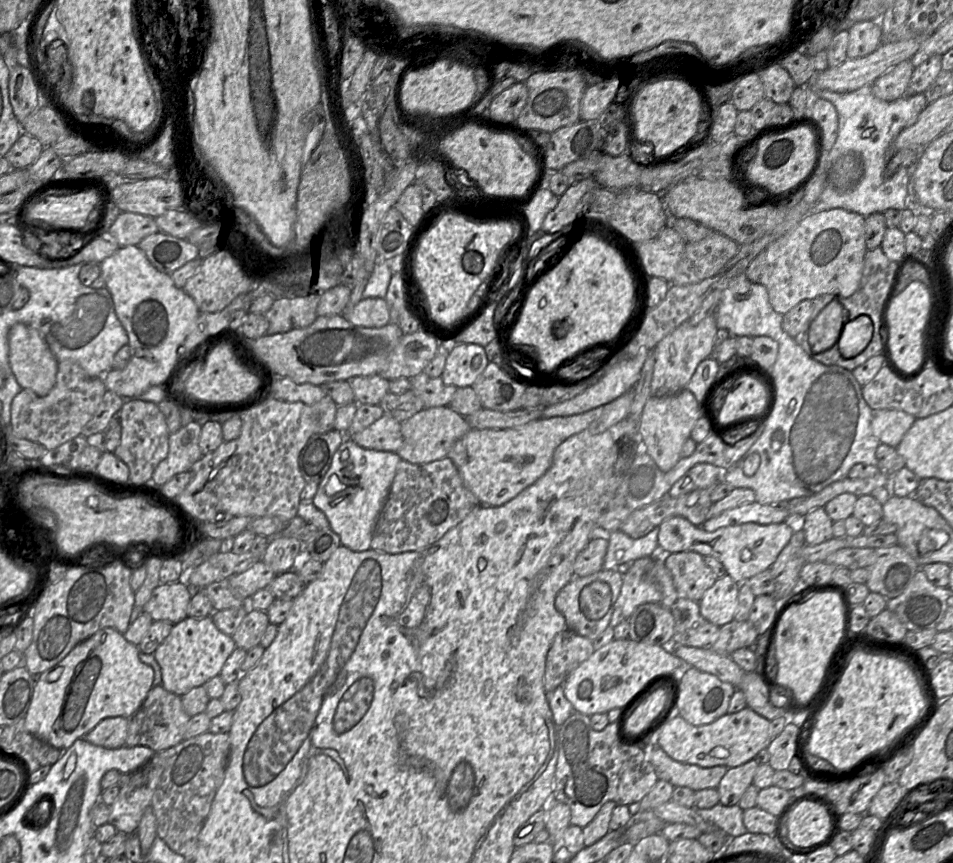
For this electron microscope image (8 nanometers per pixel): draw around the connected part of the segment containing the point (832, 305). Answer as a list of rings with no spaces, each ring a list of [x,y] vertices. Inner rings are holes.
[[[838,301],[830,302],[810,327],[809,343],[815,352],[830,349],[837,342],[847,320],[847,311]]]

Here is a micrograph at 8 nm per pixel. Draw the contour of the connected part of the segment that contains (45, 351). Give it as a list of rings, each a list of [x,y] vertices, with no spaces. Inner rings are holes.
[[[23,323],[14,324],[8,333],[9,365],[23,389],[32,390],[40,397],[46,396],[56,383],[58,360],[50,350],[42,334]]]

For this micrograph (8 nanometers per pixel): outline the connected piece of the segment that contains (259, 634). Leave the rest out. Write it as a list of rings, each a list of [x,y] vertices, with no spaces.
[[[249,609],[232,638],[238,648],[249,651],[260,645],[270,624],[266,611]]]

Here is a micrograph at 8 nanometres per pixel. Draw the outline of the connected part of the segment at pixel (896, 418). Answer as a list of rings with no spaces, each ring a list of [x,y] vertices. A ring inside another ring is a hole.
[[[902,410],[874,411],[871,428],[880,443],[897,447],[916,418]]]

